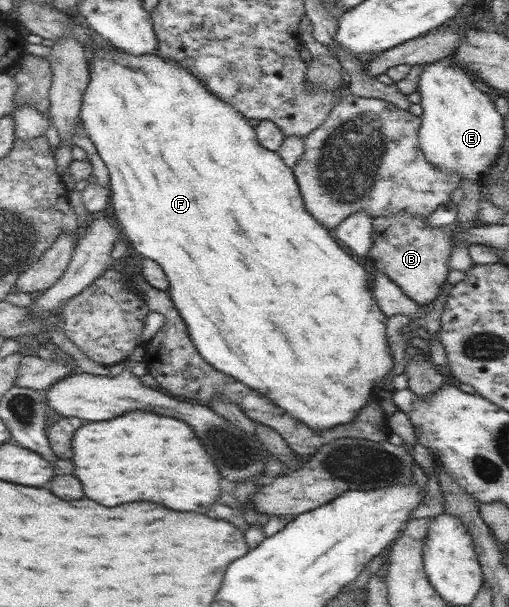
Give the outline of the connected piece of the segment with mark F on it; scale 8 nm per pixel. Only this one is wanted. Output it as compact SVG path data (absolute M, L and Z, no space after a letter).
M114 46L112 50L91 49L89 53L90 83L84 90L79 119L104 161L110 177L110 201L117 227L128 241L131 254L153 260L162 267L169 280L169 295L186 322L190 339L200 356L218 371L238 378L238 381L262 393L290 416L314 430L326 430L348 423L354 413L362 409L368 397L375 396L384 385L383 379L394 366L388 351L387 315L374 299L368 285L368 272L354 261L338 243L332 232L326 230L304 207L299 185L293 173L278 152L266 149L258 141L256 130L232 104L222 101L208 91L206 84L188 71L182 62L162 58L158 52L134 56Z

